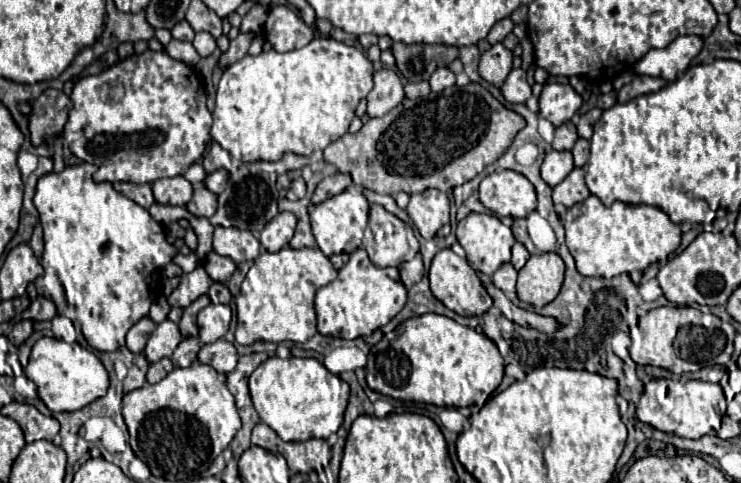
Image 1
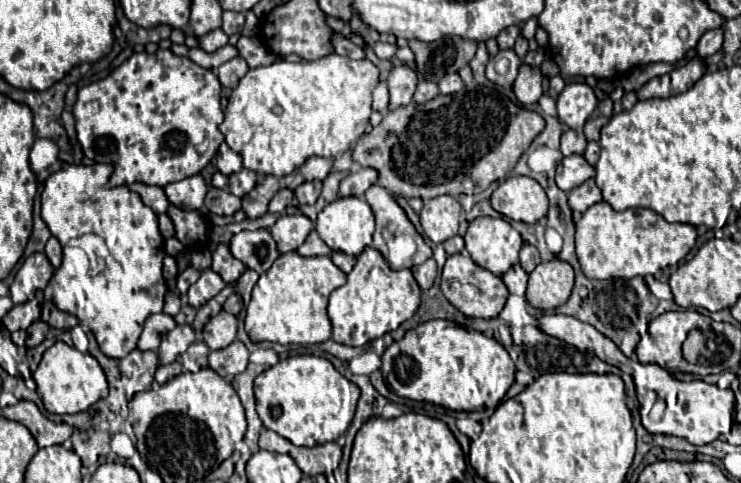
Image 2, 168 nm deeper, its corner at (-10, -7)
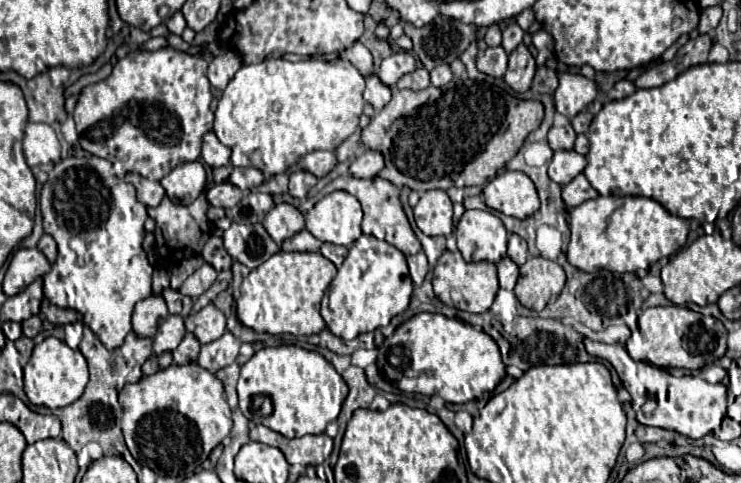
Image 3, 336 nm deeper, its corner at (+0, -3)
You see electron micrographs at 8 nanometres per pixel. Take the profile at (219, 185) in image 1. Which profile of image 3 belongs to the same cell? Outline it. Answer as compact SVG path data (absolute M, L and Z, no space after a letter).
M234 167L230 179L228 179L232 185L240 187L242 191L252 191L254 187L262 185L266 181L264 173L262 171L256 171L254 167Z

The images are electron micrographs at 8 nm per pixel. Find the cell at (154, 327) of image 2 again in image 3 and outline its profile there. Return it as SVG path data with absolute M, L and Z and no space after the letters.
M150 295L148 299L142 299L132 315L132 329L140 337L154 337L158 331L160 321L168 317L166 301L162 295Z

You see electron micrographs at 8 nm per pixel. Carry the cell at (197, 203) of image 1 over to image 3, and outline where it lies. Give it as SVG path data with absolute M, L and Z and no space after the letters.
M224 181L224 183L220 183L220 185L214 185L212 189L206 191L206 195L208 195L208 201L210 201L214 207L224 207L224 209L234 207L234 205L240 203L240 199L244 197L244 193L242 193L236 185L232 185L232 183L228 183L228 181Z

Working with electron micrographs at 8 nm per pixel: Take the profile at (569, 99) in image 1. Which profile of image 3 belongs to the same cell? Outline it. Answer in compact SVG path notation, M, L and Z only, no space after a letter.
M558 73L558 81L560 85L554 93L554 101L556 101L556 109L566 117L574 117L576 113L580 113L598 95L596 83L580 73L578 75Z

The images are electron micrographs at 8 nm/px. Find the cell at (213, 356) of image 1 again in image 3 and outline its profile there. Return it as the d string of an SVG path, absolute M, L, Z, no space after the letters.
M226 331L220 339L202 345L198 365L208 369L210 373L216 373L218 369L228 367L236 361L238 349L240 349L240 341L230 331Z

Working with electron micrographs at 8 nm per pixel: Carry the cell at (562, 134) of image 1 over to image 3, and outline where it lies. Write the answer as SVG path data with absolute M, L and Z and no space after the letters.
M552 127L548 131L548 145L554 151L572 149L574 147L574 139L576 139L576 133L572 129L568 129L568 127Z

